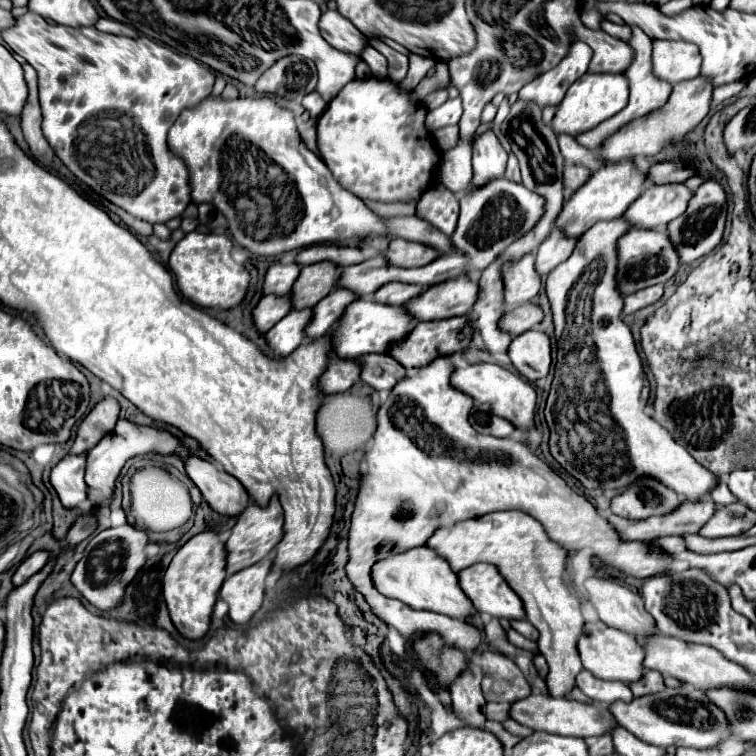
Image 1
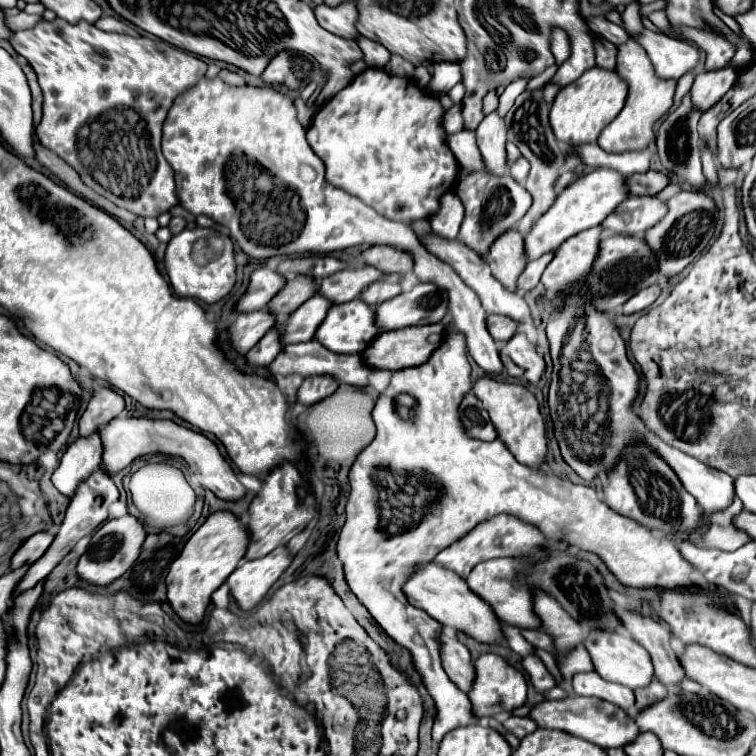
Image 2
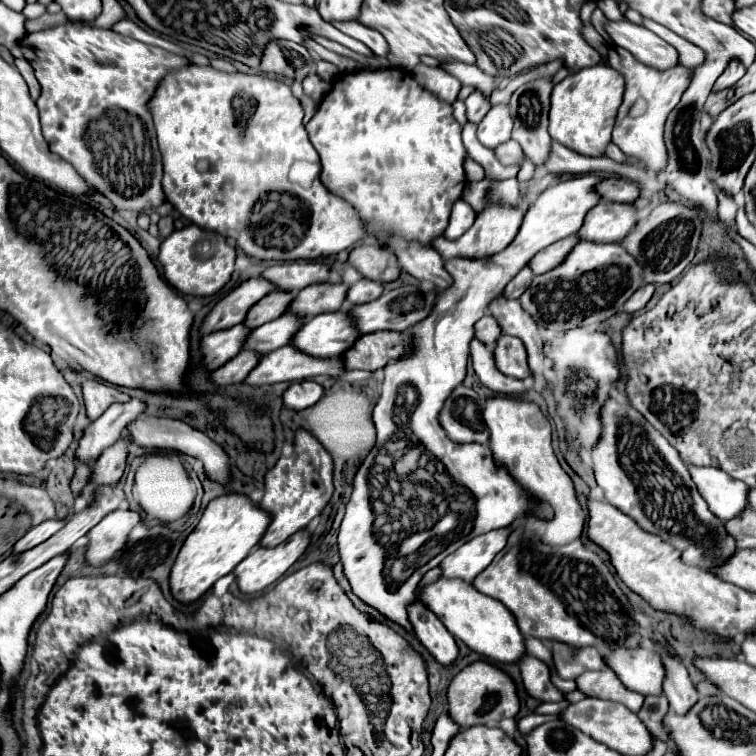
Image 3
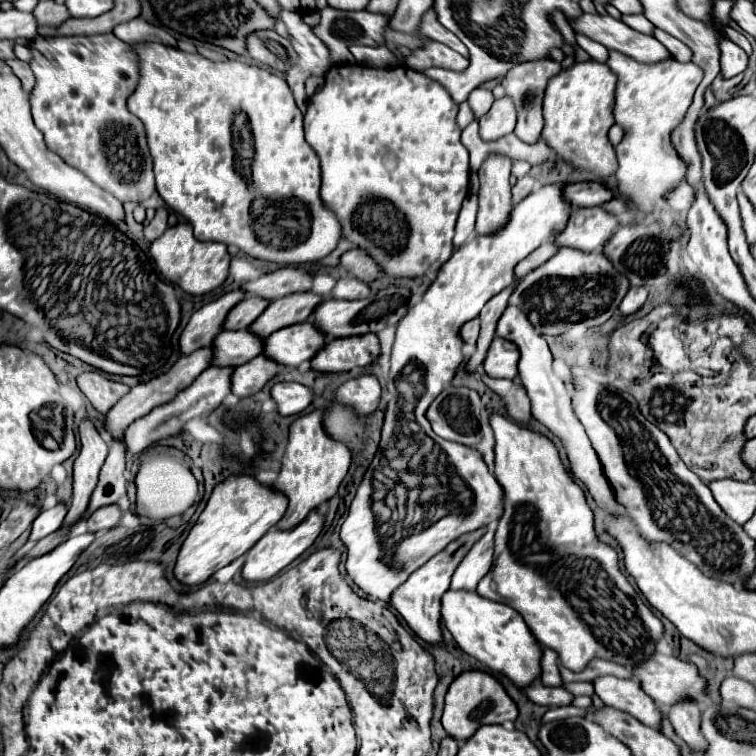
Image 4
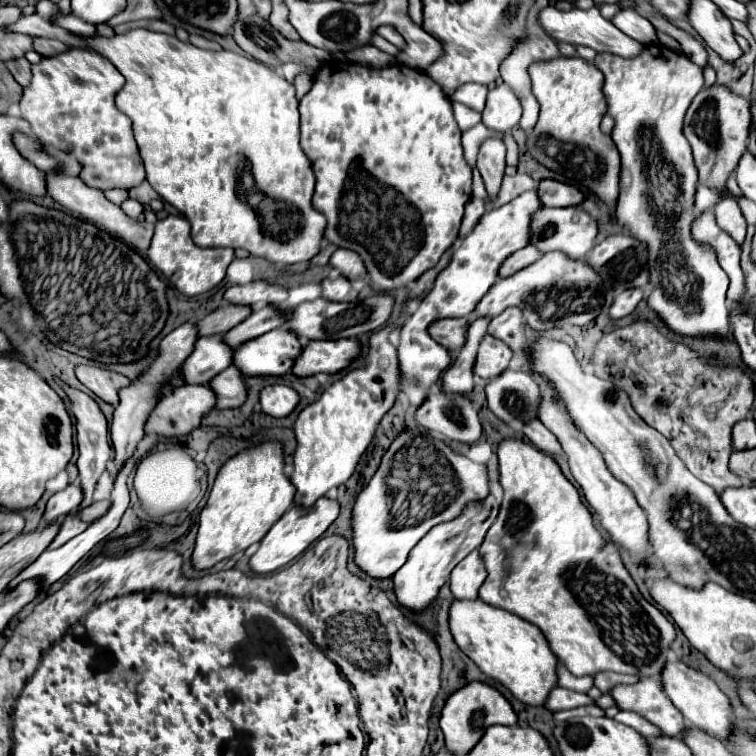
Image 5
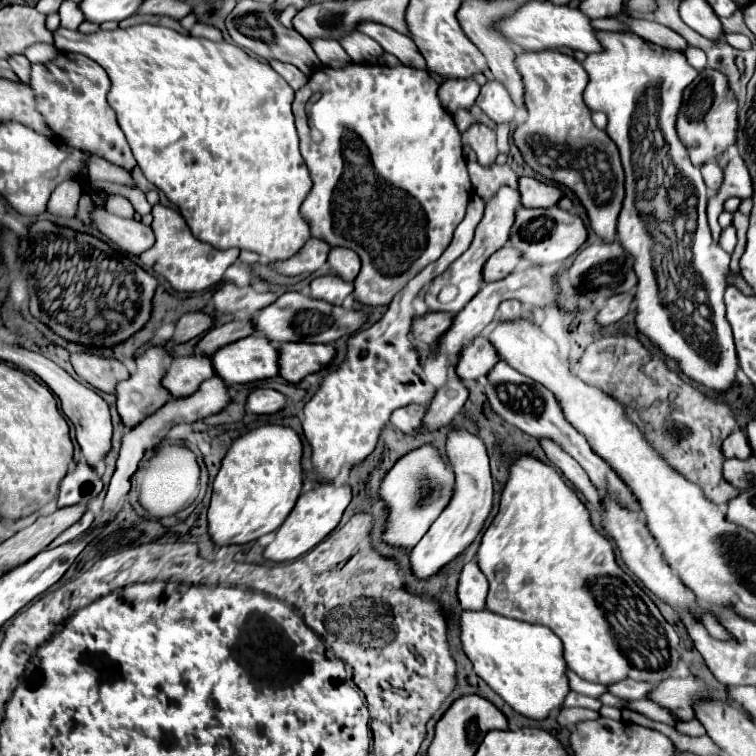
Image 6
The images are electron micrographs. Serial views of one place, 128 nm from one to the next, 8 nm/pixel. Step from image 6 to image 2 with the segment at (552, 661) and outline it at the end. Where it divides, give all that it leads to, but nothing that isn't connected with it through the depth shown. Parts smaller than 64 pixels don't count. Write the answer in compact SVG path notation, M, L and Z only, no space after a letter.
M428 562L422 564L420 570L416 570L408 582L404 582L402 592L406 594L408 602L424 612L428 612L432 618L436 618L440 624L460 630L472 638L476 638L478 642L488 642L488 644L500 644L504 640L502 628L500 628L500 620L496 618L496 614L492 612L492 608L480 598L476 596L468 584L456 576L456 572L444 568L438 562Z

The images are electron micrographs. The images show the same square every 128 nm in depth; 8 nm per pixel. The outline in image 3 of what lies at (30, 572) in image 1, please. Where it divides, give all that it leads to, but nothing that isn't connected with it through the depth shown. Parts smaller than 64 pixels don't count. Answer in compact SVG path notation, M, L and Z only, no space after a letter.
M46 520L38 526L34 526L28 534L24 534L16 544L14 544L14 554L26 552L38 544L42 544L44 540L48 540L50 536L54 536L60 528L64 526L64 520Z

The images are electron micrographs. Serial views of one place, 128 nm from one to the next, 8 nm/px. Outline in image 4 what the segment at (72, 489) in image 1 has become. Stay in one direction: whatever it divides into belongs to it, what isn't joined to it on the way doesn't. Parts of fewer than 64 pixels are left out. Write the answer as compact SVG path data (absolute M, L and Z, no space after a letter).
M212 346L198 348L196 352L192 352L192 354L188 354L188 356L182 356L166 374L162 374L162 376L158 376L158 378L152 378L150 382L144 382L144 384L134 386L134 388L132 388L120 402L116 402L116 406L106 414L106 430L108 430L108 434L110 434L114 440L120 440L120 438L124 436L126 428L128 428L134 420L146 416L146 414L152 412L156 406L162 406L162 404L168 404L170 400L174 400L178 392L182 392L184 388L188 388L188 386L210 366L210 362L212 362Z

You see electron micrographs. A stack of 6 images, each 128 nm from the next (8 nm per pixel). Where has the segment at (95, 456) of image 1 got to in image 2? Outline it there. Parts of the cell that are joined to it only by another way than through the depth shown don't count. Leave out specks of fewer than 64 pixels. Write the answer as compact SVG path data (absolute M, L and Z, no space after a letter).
M120 414L114 420L110 420L110 424L100 428L100 438L104 444L100 468L104 472L108 472L110 476L124 470L138 456L160 452L166 456L184 458L186 464L192 466L196 474L200 474L200 486L214 492L220 500L236 502L246 494L246 488L238 482L236 474L232 472L226 458L218 452L216 444L210 442L204 434L178 426L172 420L148 420L147 417L126 417L126 415Z

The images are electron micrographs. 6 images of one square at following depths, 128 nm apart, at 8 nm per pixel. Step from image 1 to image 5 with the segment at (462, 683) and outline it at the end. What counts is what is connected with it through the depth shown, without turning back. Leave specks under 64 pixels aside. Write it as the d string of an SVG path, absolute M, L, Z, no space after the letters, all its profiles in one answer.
M490 494L486 498L486 508L480 508L480 504L470 504L462 512L460 518L432 528L424 536L424 540L420 540L420 544L416 544L416 548L410 552L408 562L394 574L392 590L394 590L398 604L402 604L404 608L408 608L416 614L424 612L436 600L440 588L448 582L448 576L456 568L456 564L462 562L476 546L482 544L488 528L494 524L494 520L498 516L498 508L500 508L500 504Z

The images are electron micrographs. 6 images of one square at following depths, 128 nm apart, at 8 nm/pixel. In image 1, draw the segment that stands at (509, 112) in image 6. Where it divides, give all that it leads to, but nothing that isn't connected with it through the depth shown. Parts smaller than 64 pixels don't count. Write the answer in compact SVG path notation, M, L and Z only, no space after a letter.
M492 130L480 134L474 140L474 156L472 156L472 180L468 188L480 188L488 180L502 178L506 170L508 154L504 152L502 144L498 142Z

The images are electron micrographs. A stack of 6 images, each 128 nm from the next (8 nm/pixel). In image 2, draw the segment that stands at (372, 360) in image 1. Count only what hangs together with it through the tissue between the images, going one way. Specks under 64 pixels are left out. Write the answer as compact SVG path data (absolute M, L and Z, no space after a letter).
M312 340L312 342L304 342L304 344L288 344L278 354L278 358L270 364L270 372L274 376L276 374L282 374L282 376L288 376L288 374L300 374L300 376L332 374L340 382L346 382L352 386L368 386L368 376L374 372L374 368L368 366L360 354L336 354L336 352L330 352L328 348L324 348L320 342Z

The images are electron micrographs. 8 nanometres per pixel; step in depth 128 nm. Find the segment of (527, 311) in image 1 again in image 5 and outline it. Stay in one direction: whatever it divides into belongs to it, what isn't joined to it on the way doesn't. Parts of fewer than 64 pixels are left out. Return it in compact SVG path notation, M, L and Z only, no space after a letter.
M446 318L438 320L430 326L430 334L448 350L458 350L464 346L466 332L468 332L470 320L468 318Z

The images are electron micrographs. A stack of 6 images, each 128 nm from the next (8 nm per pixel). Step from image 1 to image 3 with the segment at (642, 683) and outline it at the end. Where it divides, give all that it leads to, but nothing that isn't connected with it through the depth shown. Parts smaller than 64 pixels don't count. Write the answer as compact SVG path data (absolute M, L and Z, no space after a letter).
M660 694L660 696L646 696L646 700L644 700L644 704L642 704L640 712L638 712L638 718L644 722L644 726L646 726L656 738L664 740L664 742L670 746L670 750L674 750L674 752L678 754L676 744L670 740L668 732L662 728L662 718L664 718L666 712L668 712L668 700L666 700L664 694Z

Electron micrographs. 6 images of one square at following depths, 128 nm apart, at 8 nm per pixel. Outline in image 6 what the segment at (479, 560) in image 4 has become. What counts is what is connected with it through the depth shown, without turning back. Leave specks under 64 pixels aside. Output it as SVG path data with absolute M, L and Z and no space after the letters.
M474 560L462 568L456 592L464 610L482 610L486 606L488 580Z

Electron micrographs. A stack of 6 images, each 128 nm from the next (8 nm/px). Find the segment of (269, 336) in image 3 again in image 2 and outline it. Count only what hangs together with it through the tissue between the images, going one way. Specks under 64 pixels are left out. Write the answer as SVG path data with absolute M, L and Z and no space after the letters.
M312 296L284 324L276 324L276 328L282 334L282 342L284 344L310 342L316 334L318 324L324 322L330 306L332 304L328 304L328 300L324 300L324 296Z

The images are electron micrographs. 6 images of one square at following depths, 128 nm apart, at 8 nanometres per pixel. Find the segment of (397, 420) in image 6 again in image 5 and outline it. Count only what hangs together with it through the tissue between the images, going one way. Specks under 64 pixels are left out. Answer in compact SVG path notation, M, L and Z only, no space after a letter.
M430 394L426 402L414 412L414 420L426 430L440 432L454 442L474 444L482 436L478 410L474 402L464 394Z

